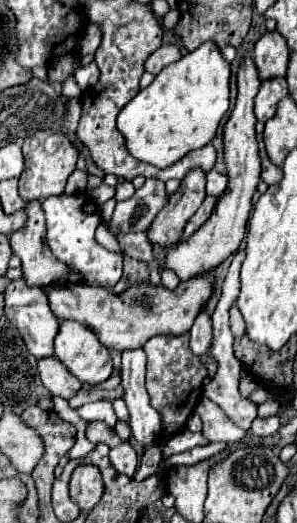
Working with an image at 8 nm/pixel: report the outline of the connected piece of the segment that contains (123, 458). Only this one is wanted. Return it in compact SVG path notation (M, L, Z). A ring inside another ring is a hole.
M123 442L119 444L117 448L111 448L109 450L109 460L113 462L113 466L125 474L125 476L133 476L135 470L137 470L137 454L133 450L133 446L129 442Z

